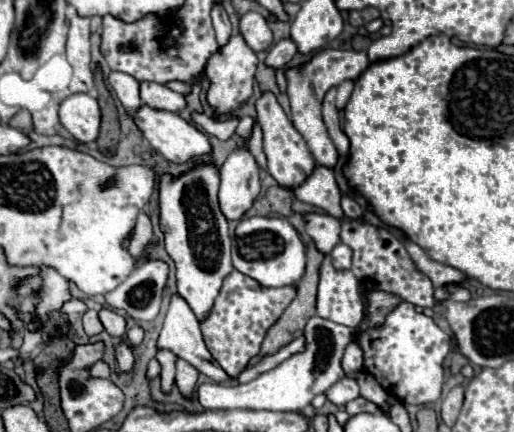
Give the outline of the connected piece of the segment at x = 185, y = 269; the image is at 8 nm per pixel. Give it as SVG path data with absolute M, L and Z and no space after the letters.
M213 164L193 168L177 180L171 180L169 176L161 176L159 180L161 230L165 232L165 248L177 262L179 296L189 304L199 322L209 318L225 276L233 272L231 238L227 232L227 220L219 210L217 188L219 172Z

